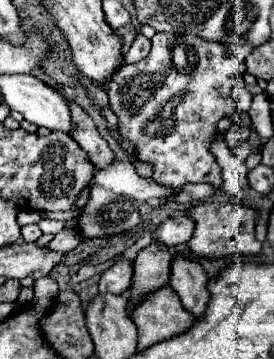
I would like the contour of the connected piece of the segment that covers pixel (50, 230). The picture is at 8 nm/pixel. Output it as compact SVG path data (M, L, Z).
M40 220L40 224L38 224L40 228L42 228L42 232L44 234L56 234L58 230L64 230L64 226L66 226L66 222L62 222L62 220Z

